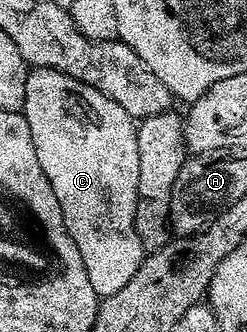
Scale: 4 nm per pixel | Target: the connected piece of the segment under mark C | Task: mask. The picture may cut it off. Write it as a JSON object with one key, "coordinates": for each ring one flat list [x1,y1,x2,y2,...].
{"coordinates":[[29,69,27,91,23,110,27,127,31,127,31,139,35,143,35,155,43,175,59,199,63,211,63,223,79,247,79,256,83,258,83,267,87,267,87,279,95,287,98,298,115,295,127,287,131,275,139,271,147,251,141,246,139,235,135,231,135,203,139,195,139,143,137,142,138,122,119,103,107,99,95,87,75,79,58,69]]}

